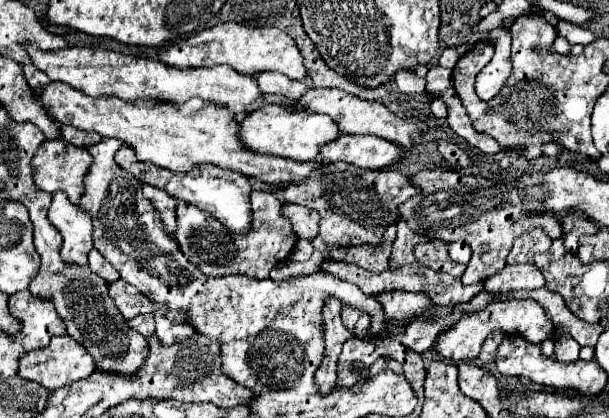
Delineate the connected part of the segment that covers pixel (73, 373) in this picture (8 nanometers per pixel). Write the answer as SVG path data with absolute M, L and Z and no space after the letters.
M67 334L55 336L55 338L51 338L49 346L33 350L33 352L25 352L19 358L19 376L27 378L27 380L35 380L49 390L57 390L57 388L69 386L77 380L83 380L89 374L93 374L93 370L95 370L95 366L93 366L91 354Z

